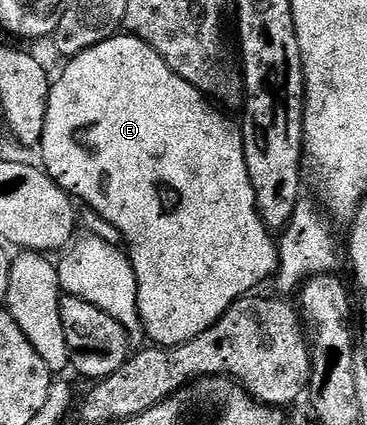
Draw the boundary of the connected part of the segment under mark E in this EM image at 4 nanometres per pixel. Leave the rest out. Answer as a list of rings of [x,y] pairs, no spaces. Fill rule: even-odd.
[[[119,33],[117,36],[111,39],[104,40],[103,43],[96,44],[95,47],[88,48],[87,51],[81,52],[79,55],[70,58],[66,63],[66,67],[62,71],[61,75],[50,84],[49,86],[49,102],[47,103],[47,124],[43,127],[43,139],[39,146],[39,154],[41,153],[40,164],[43,166],[49,178],[51,178],[55,184],[60,185],[71,197],[76,200],[80,199],[87,203],[87,207],[92,211],[103,217],[105,221],[115,226],[122,235],[122,240],[127,246],[127,252],[129,254],[129,260],[133,263],[133,270],[135,271],[135,279],[137,280],[137,292],[142,294],[139,299],[139,315],[141,316],[141,322],[145,324],[145,332],[150,338],[157,337],[160,333],[166,333],[167,336],[173,337],[177,332],[182,329],[185,335],[192,335],[198,332],[199,326],[204,327],[214,321],[218,321],[219,318],[225,314],[225,311],[233,306],[234,301],[242,300],[253,288],[256,287],[260,281],[265,281],[274,276],[277,272],[277,263],[279,260],[279,245],[275,240],[274,234],[267,228],[261,221],[260,215],[257,213],[257,204],[255,203],[255,191],[251,187],[249,182],[249,176],[247,175],[247,163],[244,143],[244,132],[242,128],[237,126],[225,116],[221,115],[217,111],[211,109],[212,104],[205,94],[198,91],[193,84],[187,83],[181,76],[176,75],[171,71],[166,61],[159,55],[157,51],[150,47],[149,44],[143,43],[142,40],[130,33]]]

